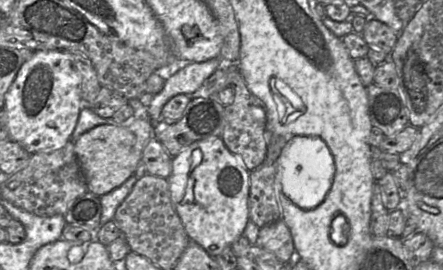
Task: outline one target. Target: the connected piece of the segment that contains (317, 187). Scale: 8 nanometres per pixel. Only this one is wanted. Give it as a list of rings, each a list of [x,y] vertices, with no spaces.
[[[294,136],[282,149],[276,170],[283,194],[299,208],[311,210],[319,206],[330,191],[335,163],[329,147],[320,137]]]

